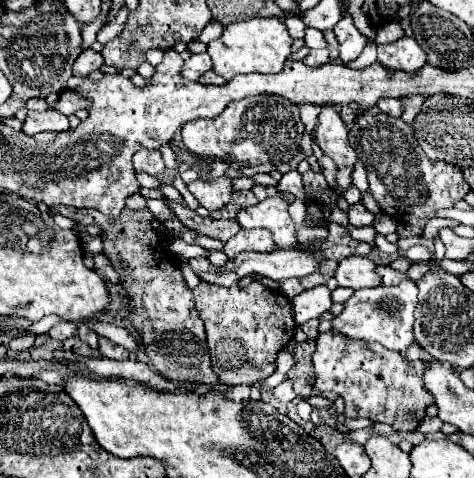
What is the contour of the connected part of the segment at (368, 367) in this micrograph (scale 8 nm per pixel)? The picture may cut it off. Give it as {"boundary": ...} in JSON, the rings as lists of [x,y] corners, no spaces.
{"boundary":[[[338,331],[320,333],[316,339],[316,353],[312,357],[316,369],[316,389],[334,391],[344,399],[344,417],[368,417],[372,421],[388,423],[396,431],[414,431],[426,417],[424,409],[432,403],[432,395],[424,391],[422,373],[424,363],[406,363],[396,351],[380,345],[348,339]]]}

